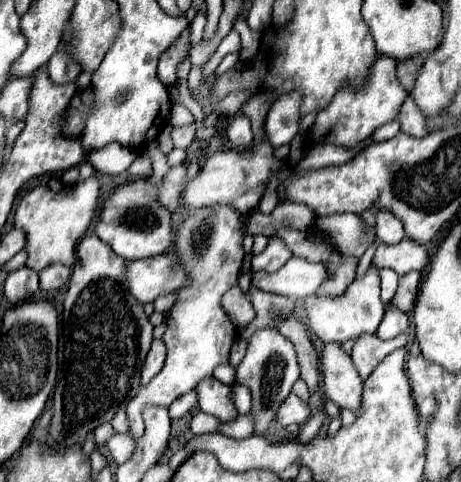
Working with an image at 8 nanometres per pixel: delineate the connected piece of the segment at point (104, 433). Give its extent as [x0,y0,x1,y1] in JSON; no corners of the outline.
[94,424,116,448]

